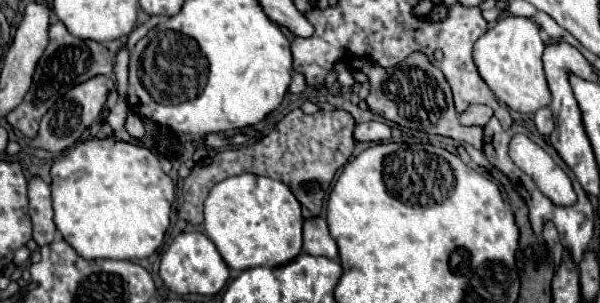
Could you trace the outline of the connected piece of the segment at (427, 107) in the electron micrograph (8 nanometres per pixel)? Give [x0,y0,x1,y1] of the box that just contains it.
[361,52,483,150]

